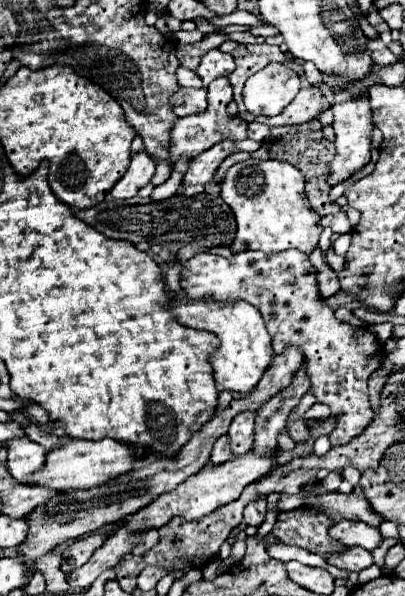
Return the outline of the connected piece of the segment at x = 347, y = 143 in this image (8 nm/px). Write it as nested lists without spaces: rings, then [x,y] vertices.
[[[335,90],[335,106],[331,108],[335,114],[333,120],[333,130],[335,130],[335,158],[329,162],[329,178],[327,184],[335,186],[339,182],[349,180],[355,172],[359,172],[363,166],[371,162],[371,140],[369,134],[373,130],[373,120],[371,120],[371,106],[369,98],[357,98],[353,100],[349,92],[345,90]]]

